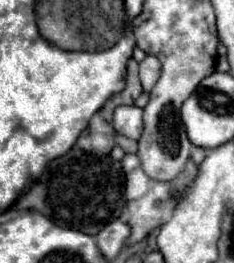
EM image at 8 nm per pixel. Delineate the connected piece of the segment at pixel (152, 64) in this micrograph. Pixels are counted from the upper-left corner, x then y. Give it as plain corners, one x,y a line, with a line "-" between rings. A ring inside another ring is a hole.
145,56
145,60
139,64
139,78
145,92
151,92
151,88
157,84
161,76
161,62
157,56

